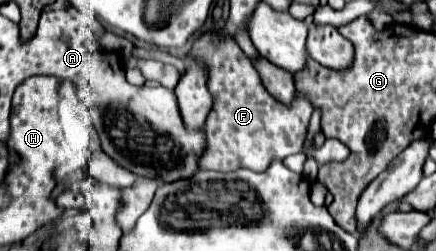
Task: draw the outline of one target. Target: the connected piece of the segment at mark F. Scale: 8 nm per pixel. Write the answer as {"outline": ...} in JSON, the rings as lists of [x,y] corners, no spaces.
{"outline":[[[221,29],[201,33],[187,57],[207,63],[207,87],[213,95],[213,109],[203,127],[207,151],[203,151],[203,159],[199,159],[201,169],[235,171],[247,167],[251,171],[265,171],[271,161],[285,159],[303,149],[313,113],[307,95],[295,91],[295,103],[291,103],[291,107],[273,99],[263,87],[251,60],[233,39],[223,39]]]}

